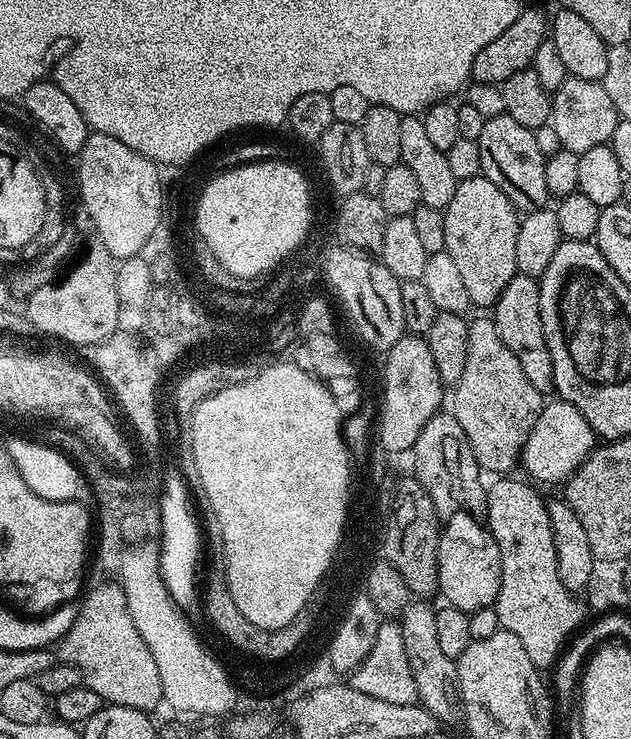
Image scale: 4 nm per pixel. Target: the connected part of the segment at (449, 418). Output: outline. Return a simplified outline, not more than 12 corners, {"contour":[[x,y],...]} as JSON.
{"contour":[[433,415],[410,453],[444,518],[488,516],[487,485],[455,415]]}

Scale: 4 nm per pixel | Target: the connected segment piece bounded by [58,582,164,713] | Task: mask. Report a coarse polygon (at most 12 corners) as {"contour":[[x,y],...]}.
{"contour":[[119,583],[85,595],[59,659],[108,704],[164,699]]}

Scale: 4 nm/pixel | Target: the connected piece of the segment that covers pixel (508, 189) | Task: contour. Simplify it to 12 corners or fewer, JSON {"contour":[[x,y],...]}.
{"contour":[[486,120],[481,173],[521,213],[547,208],[536,133]]}

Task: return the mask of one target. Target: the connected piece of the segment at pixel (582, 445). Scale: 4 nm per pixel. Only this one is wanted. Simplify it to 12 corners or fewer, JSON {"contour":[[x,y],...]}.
{"contour":[[545,403],[520,464],[560,486],[597,447],[578,406]]}

